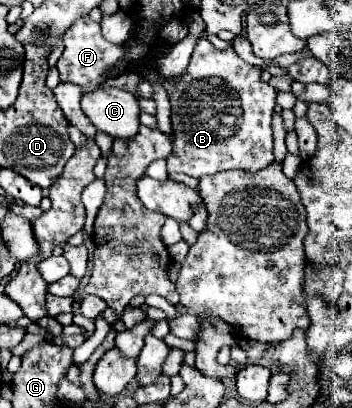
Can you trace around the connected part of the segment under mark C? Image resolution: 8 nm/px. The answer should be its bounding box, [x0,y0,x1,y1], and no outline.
[82,87,140,139]

